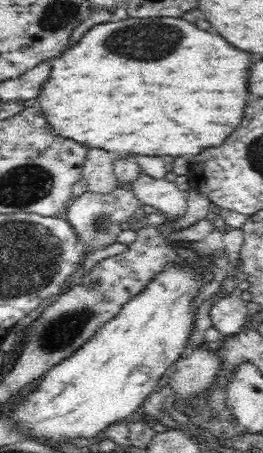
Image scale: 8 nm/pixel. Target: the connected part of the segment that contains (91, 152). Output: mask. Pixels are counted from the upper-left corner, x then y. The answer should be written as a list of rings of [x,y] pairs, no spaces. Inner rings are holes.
[[[87,148],[81,177],[85,178],[87,191],[95,194],[104,195],[121,186],[115,177],[114,155],[99,148]]]

